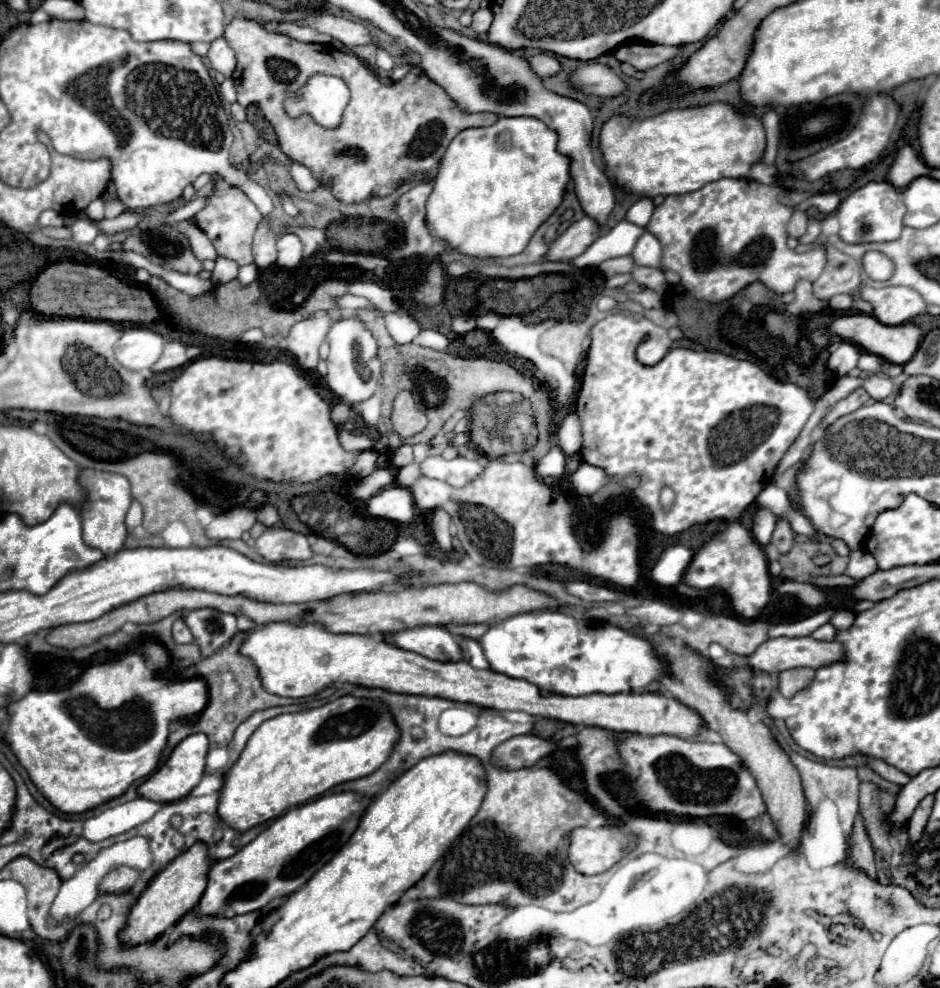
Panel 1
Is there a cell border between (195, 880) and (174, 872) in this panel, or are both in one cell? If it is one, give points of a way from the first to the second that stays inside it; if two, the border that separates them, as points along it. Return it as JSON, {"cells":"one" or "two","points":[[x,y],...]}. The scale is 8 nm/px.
{"cells":"one","points":[[187,873]]}

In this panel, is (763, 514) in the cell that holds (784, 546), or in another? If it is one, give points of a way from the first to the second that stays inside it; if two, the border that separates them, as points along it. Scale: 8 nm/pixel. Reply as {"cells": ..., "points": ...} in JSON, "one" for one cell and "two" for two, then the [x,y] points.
{"cells":"two","points":[[770,546],[770,543],[772,541],[772,534],[774,533],[776,524],[778,523],[779,519]]}

